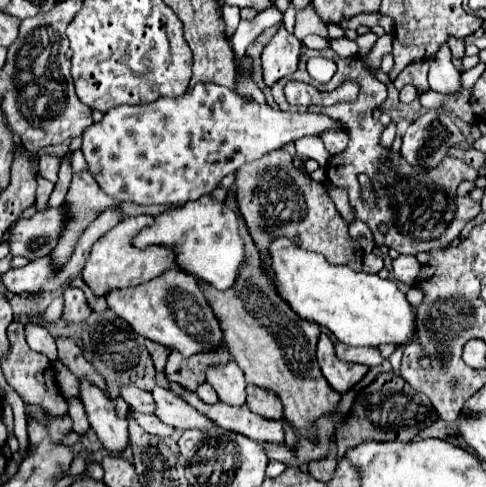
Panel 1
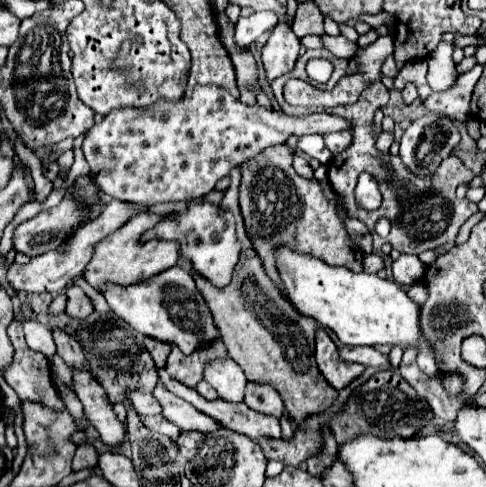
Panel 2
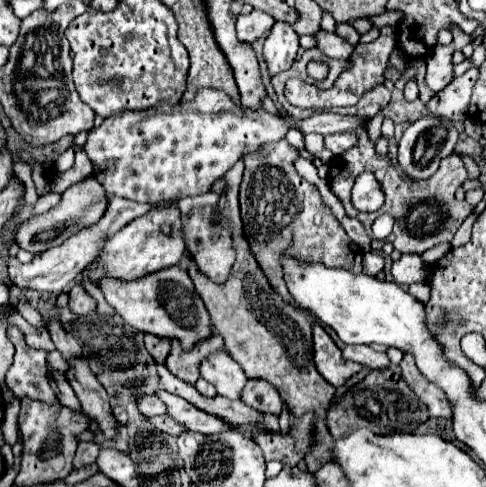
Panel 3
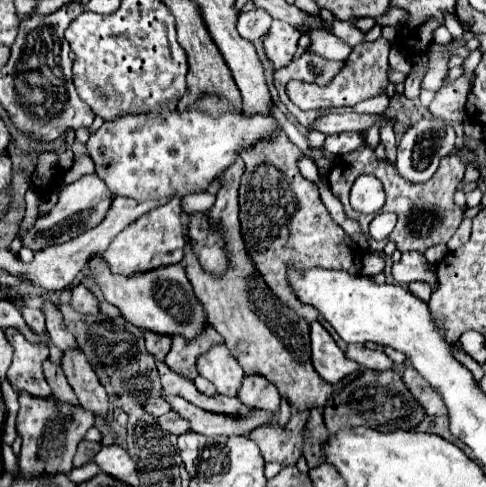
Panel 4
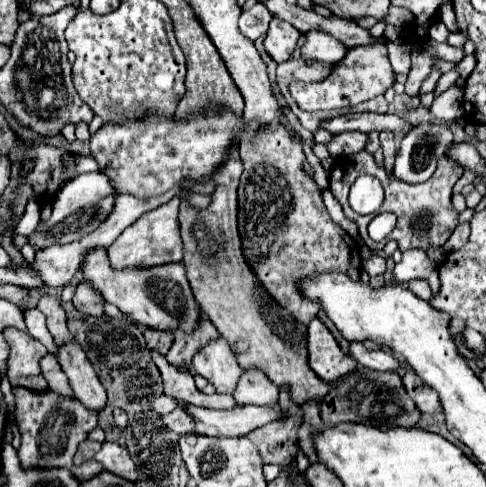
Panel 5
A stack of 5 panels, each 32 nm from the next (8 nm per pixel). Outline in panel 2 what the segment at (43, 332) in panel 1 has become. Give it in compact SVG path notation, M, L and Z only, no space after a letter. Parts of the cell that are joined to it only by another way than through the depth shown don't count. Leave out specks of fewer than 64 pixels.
M22 322L24 334L26 334L26 342L32 350L46 354L48 358L52 358L56 354L56 344L52 340L52 332L48 328L44 328L40 322Z

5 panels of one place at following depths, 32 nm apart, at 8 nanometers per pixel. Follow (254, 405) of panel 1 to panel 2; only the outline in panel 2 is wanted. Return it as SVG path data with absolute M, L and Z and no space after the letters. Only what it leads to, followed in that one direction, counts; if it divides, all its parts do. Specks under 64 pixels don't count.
M248 382L244 402L248 404L248 408L252 408L260 414L268 414L268 416L274 416L274 418L284 416L284 406L282 406L280 394L274 388L270 388L268 384Z

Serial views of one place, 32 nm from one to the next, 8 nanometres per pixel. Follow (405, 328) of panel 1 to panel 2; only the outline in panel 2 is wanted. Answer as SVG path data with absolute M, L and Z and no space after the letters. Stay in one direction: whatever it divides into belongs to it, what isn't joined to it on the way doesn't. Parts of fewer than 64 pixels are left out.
M280 244L274 252L276 258L276 268L284 286L284 296L292 302L292 306L308 318L314 318L318 324L330 328L338 340L342 344L350 344L350 346L378 346L378 344L390 344L390 346L400 346L400 348L408 348L414 346L418 350L418 366L420 370L424 370L428 376L438 372L436 366L436 358L432 348L426 344L426 340L422 338L422 330L420 330L420 306L414 304L404 290L398 288L396 282L392 280L382 280L376 274L366 274L366 272L350 272L344 266L328 266L322 258L292 250L284 244Z

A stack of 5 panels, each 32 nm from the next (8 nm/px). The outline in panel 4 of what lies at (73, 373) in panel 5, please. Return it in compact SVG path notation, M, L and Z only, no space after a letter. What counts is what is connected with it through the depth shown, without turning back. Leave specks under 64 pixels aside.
M76 352L76 356L62 356L64 374L74 388L80 406L94 416L106 418L108 416L108 394L100 380L96 378L92 366L88 364L84 352Z

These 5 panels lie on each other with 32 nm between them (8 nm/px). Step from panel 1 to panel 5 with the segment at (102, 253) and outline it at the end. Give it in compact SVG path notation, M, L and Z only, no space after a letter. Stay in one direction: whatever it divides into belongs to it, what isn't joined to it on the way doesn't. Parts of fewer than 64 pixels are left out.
M174 196L168 204L154 208L140 216L132 226L128 226L114 242L108 246L108 260L114 270L126 268L150 268L182 260L182 238L180 238L180 198Z

